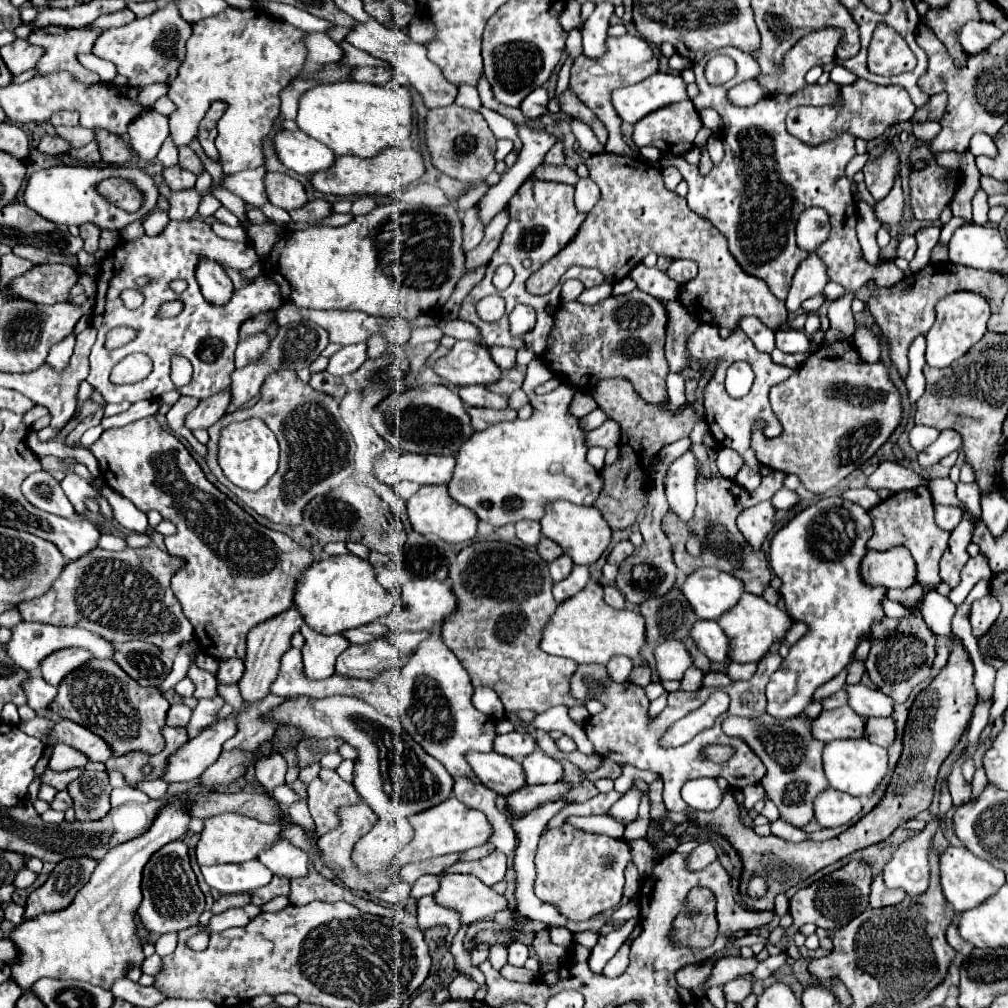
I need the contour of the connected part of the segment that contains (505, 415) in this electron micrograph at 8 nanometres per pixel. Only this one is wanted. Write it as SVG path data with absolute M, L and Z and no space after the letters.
M468 407L466 413L470 415L470 423L474 427L474 431L482 431L492 423L498 421L512 421L516 419L516 411L514 409L480 409L480 407Z

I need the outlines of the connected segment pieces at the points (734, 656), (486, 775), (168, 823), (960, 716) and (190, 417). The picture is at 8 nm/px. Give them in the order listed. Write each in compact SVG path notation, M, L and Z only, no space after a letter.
M742 593L740 601L730 611L726 611L718 619L718 623L724 629L730 643L730 653L728 653L730 661L748 663L748 661L760 661L760 657L768 653L768 649L772 649L778 641L782 641L786 637L786 631L792 625L792 619L776 605L770 605L768 601L764 601L764 597Z
M468 751L466 761L470 763L476 781L480 781L498 795L508 795L526 785L522 767L512 757L504 757L494 751L490 753Z
M182 797L178 799L180 801L170 801L158 813L148 833L136 837L136 841L128 841L124 845L116 845L116 849L110 849L68 909L62 913L44 913L32 921L22 921L10 933L20 953L24 953L24 961L20 961L20 965L12 965L12 979L24 991L42 977L76 979L110 989L114 979L124 977L128 963L138 967L142 965L144 953L136 937L134 923L134 913L142 901L142 869L154 851L170 841L180 839L188 831L190 817L184 811Z
M956 645L950 653L946 667L932 679L932 683L926 689L922 689L916 695L916 699L912 703L912 709L910 709L910 715L908 715L908 721L904 727L904 737L902 737L902 755L896 763L896 769L892 773L892 779L888 783L884 799L868 815L864 815L860 821L850 825L844 833L840 833L834 839L788 843L788 841L774 837L774 835L760 837L750 827L744 827L740 823L740 817L738 817L740 809L730 793L724 793L724 799L716 811L694 811L689 815L691 824L720 831L732 843L732 847L738 849L738 853L742 855L744 873L742 873L740 895L744 901L750 903L746 889L748 889L752 875L760 875L768 883L766 895L760 899L754 899L754 905L748 905L748 907L754 907L758 911L772 909L774 897L778 893L786 893L790 887L796 887L798 883L806 881L816 871L848 857L850 853L854 853L858 849L882 843L900 825L908 823L918 813L922 813L930 807L938 769L940 769L942 761L948 757L948 753L960 741L962 733L966 731L966 727L970 723L972 711L976 707L976 689L972 685L972 677L974 677L974 665L970 663L968 653Z
M220 391L204 401L198 403L198 407L194 407L186 417L184 417L184 425L188 429L208 429L210 425L214 425L226 411L228 407L228 401L230 401L230 395L228 391Z

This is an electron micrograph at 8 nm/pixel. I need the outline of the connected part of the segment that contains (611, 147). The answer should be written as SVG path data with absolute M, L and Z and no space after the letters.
M622 35L622 37L608 37L606 39L606 53L598 59L590 59L586 55L580 55L574 65L572 65L572 75L570 75L570 85L572 89L582 95L582 103L594 111L594 115L604 123L608 131L608 143L606 151L616 153L616 155L634 155L632 149L624 143L622 133L620 133L620 117L616 117L616 111L612 109L610 103L610 93L616 87L626 87L634 85L652 73L658 71L658 57L654 55L652 47L638 35Z

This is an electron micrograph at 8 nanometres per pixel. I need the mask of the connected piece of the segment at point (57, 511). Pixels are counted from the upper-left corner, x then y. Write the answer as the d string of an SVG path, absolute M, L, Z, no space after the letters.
M34 473L26 477L22 483L22 491L26 499L42 511L48 511L58 517L70 517L76 513L60 483L54 481L48 473Z

